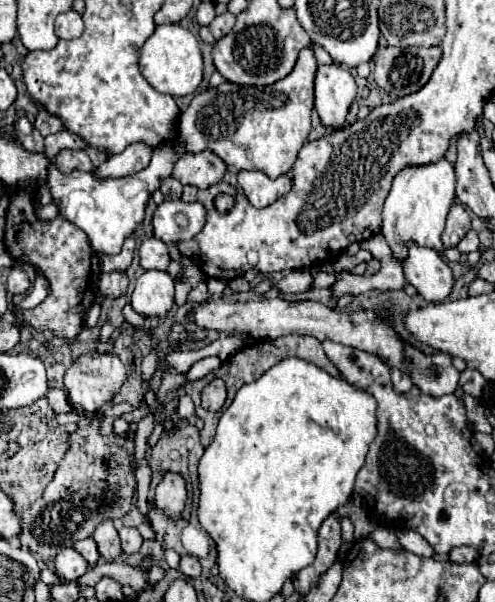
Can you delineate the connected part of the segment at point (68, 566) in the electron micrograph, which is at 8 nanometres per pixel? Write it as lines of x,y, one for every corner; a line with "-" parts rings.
67,547
67,549
61,549
55,559
55,573
67,581
73,581
73,579
79,579
81,575
85,575
87,571
87,563
85,559
73,549
73,547

